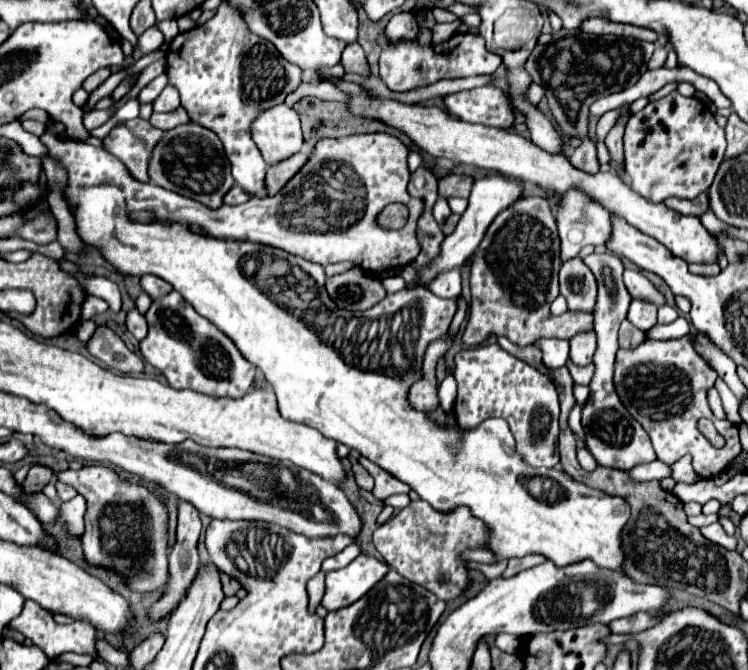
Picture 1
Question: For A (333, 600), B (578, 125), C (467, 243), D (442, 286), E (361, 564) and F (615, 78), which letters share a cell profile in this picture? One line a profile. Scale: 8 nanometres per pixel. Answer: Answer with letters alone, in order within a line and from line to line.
A E
B F
C
D

